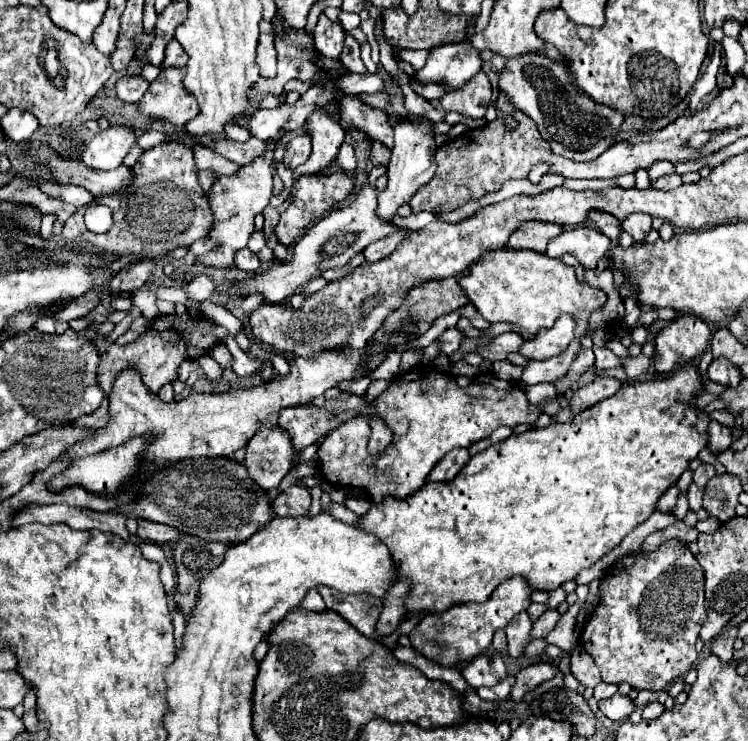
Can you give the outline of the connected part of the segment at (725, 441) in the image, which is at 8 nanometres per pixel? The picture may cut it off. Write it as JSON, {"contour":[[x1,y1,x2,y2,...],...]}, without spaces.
{"contour":[[710,420,708,424,708,448,716,454,720,450,726,450,730,444,732,444,732,434,730,434,730,428,716,422,716,420]]}

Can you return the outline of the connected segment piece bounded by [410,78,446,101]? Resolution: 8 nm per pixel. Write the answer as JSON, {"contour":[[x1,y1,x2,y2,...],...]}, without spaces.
{"contour":[[410,79,410,86,420,96,424,97,428,101,434,99,441,99,445,94,445,88,441,84,428,84,427,87,416,87,416,80]]}

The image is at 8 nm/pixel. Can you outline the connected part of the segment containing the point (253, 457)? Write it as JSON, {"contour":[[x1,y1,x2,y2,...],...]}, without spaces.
{"contour":[[258,430,246,446,248,476,260,488,276,488,288,474,298,452,292,450,284,430]]}

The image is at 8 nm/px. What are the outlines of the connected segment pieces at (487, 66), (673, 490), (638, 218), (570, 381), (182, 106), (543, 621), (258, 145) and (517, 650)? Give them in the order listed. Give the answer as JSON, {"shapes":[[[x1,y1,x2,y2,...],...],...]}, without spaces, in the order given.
{"shapes":[[[494,56,490,62,484,62,484,64,482,64,482,72,488,74,496,96,498,96,498,80,500,80,500,74,502,74,502,70,504,70,504,64,506,64,506,60,500,58,500,56]],[[676,484,670,486,670,490,666,490,666,492,662,494,662,498,658,500,656,510,660,510,660,512,672,512,674,506,676,506,676,498,678,498,678,494,680,494,680,488,678,488]],[[630,214,622,222,622,228,634,238,634,242,644,242,652,230,652,218,648,214]],[[582,346,576,360,572,363,568,374,566,374,564,378,556,380,556,384,554,384,556,392,558,392,558,394,564,394,564,390,566,390,566,388,572,388,572,386,574,386,574,382,580,378,580,374,592,368,594,363,595,356,592,349]],[[164,68,138,102,138,112,150,120,170,124,172,130,184,130,186,122,198,114,198,106,192,94,184,94,180,78,184,78,184,68]],[[546,610,536,622,534,622,534,638,544,638,558,622,558,612,556,610]],[[250,138,248,142,228,142,228,146,220,146,220,150,216,150,218,154,222,154,224,158,238,162,242,166,254,162,258,156,262,156,268,150,268,142,260,140,260,138]],[[520,612,512,618,512,622,506,626,506,636,508,636,508,650,512,658,518,658,524,652,524,646,530,642,530,628,532,620,528,612]]]}

